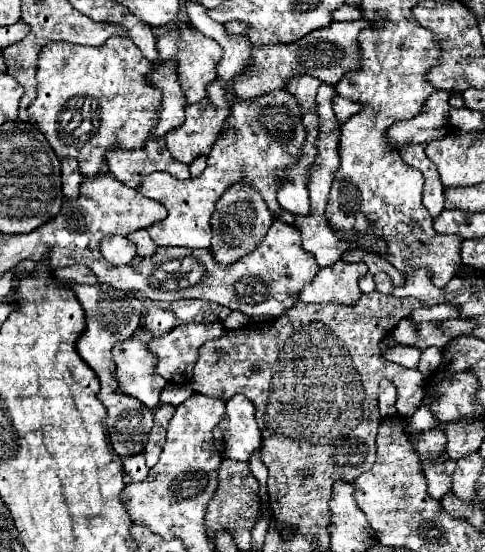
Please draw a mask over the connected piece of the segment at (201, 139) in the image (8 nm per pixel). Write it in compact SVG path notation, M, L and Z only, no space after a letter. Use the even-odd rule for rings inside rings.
M218 78L214 80L214 84L210 84L210 88L206 88L206 92L208 92L206 100L196 102L196 104L186 104L184 124L166 134L166 146L168 146L170 154L174 156L174 160L178 160L186 166L190 166L194 162L194 158L210 154L210 148L214 146L216 138L226 128L226 116L230 114L230 100L226 100L226 92L222 92L222 84L218 84Z

